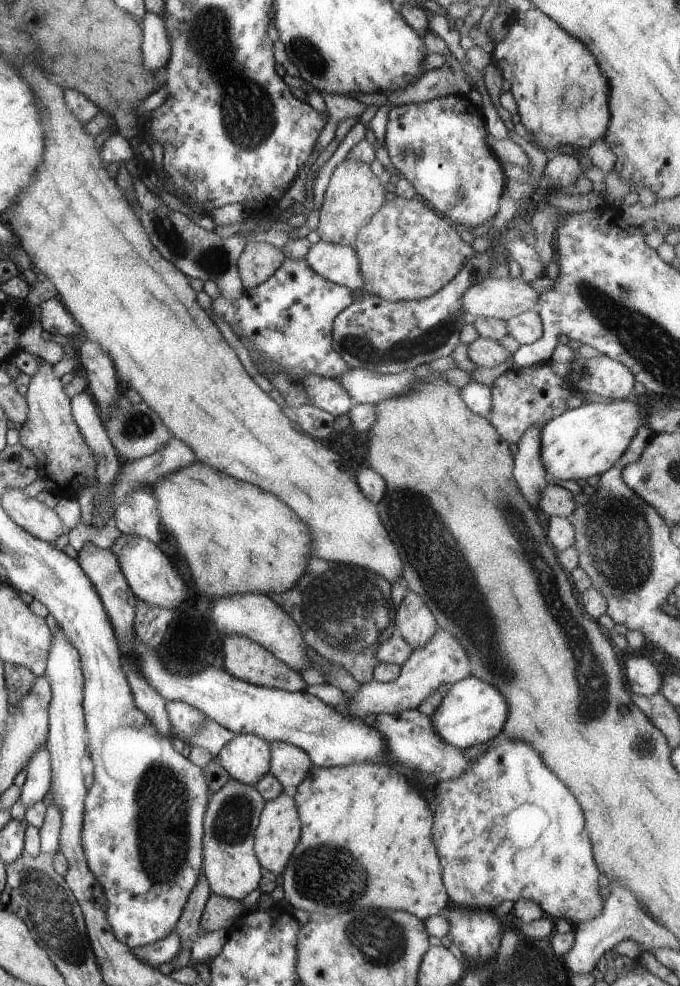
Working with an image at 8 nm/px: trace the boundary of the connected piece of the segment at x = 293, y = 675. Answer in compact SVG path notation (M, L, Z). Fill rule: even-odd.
M230 633L224 636L223 666L228 674L234 678L292 692L306 692L307 684L300 673L292 670L287 664L280 662L272 653L269 653L261 644L254 642L246 635Z

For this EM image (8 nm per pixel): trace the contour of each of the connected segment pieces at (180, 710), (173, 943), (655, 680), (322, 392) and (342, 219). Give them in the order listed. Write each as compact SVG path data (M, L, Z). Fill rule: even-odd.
M182 701L167 702L167 711L172 732L184 737L191 737L207 721L207 717L201 710Z
M176 930L167 937L146 946L137 946L131 949L136 958L149 965L160 966L165 962L172 961L181 951L181 938Z
M643 655L630 656L624 662L624 672L634 694L650 696L660 692L663 676L657 665Z
M308 373L302 383L314 406L330 413L340 422L346 416L349 408L355 405L347 390L344 390L344 387L334 379Z
M345 158L332 171L323 203L319 210L316 230L322 241L352 247L358 231L382 208L386 202L386 188L376 178L371 166Z

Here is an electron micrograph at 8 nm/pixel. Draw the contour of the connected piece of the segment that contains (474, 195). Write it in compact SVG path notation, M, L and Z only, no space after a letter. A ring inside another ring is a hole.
M448 95L423 103L406 103L405 105L396 105L389 112L387 119L387 127L385 131L384 147L388 150L390 162L396 168L398 176L406 178L416 189L419 198L422 198L434 211L449 222L458 222L460 224L470 223L472 226L482 226L488 220L492 220L496 216L500 208L500 198L504 194L506 176L503 172L501 162L497 156L488 148L485 136L488 134L484 117L482 116L481 107L475 105L468 96L465 95Z

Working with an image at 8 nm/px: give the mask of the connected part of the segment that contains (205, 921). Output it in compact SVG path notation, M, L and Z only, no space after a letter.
M217 894L207 898L202 916L201 932L211 933L220 929L227 931L237 923L246 912L241 901L230 900Z

